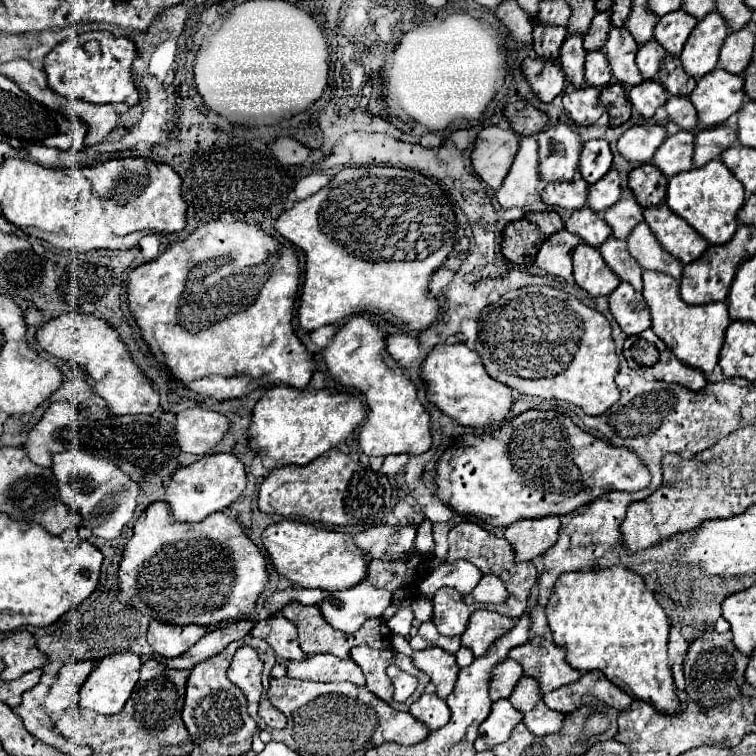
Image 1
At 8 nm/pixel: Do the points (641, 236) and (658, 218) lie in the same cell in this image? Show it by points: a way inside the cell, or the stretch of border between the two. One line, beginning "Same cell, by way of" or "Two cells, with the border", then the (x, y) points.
Two cells, with the border (644, 221), (653, 231), (659, 244), (684, 265)

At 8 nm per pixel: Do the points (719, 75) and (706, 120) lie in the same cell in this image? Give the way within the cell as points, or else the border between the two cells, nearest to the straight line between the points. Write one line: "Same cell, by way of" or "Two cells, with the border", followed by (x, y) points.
Same cell, by way of (713, 98)

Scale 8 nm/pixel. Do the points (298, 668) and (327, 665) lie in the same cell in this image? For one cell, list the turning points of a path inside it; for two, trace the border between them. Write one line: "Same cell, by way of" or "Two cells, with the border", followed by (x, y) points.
Same cell, by way of (313, 668)

